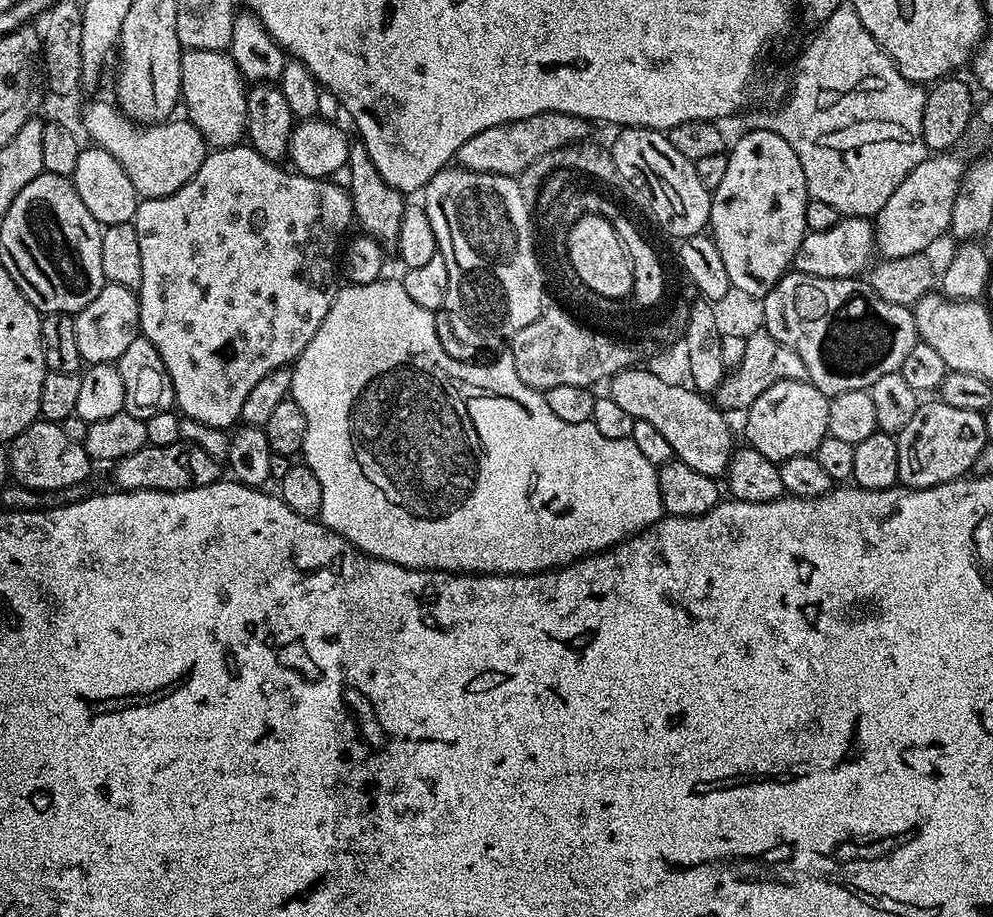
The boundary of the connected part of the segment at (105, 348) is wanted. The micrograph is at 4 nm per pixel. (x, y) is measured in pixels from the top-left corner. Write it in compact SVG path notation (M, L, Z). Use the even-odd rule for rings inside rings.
M105 282L102 290L83 310L75 313L74 335L78 337L78 354L85 365L115 364L122 358L122 354L134 342L134 338L142 335L140 331L140 297L133 289Z

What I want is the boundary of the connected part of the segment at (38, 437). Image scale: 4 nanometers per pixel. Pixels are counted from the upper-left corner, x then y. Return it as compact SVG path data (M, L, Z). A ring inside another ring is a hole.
M37 419L22 434L18 434L7 445L10 476L17 485L24 485L36 491L58 490L75 484L85 483L94 468L94 462L86 454L79 439L68 437L67 427L59 423Z

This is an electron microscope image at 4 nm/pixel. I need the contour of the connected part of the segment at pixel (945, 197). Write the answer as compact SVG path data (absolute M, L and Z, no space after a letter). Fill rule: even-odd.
M932 154L929 155L921 164L914 166L910 174L890 194L890 202L882 206L880 213L874 217L874 227L876 229L876 250L883 259L906 258L906 254L927 253L928 247L939 238L940 235L947 233L952 226L952 211L954 210L954 198L958 198L960 183L964 177L966 167L965 161L960 161L956 154Z

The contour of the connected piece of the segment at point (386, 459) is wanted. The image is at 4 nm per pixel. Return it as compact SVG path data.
M381 278L372 284L348 284L337 291L322 326L318 326L318 334L310 338L306 350L302 350L300 357L291 365L290 396L302 414L306 414L302 460L310 470L314 470L314 478L318 478L322 485L319 519L330 531L346 538L358 551L398 566L429 568L432 572L514 576L565 568L585 556L607 552L665 515L657 465L639 452L632 439L605 438L591 420L566 422L557 418L550 406L546 406L543 391L526 386L526 382L518 378L512 356L504 356L496 368L464 368L464 364L452 364L452 360L436 348L436 336L432 336L435 320L436 313L422 310L418 302L412 301L399 279Z

